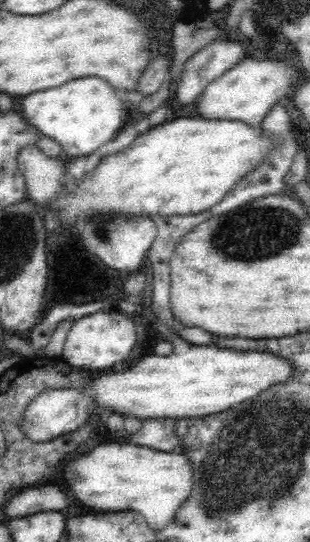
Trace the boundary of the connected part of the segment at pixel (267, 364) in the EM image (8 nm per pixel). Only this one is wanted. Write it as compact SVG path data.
M164 331L168 341L174 345L172 354L168 357L162 355L150 355L140 359L134 367L122 370L120 373L110 373L88 379L84 389L48 389L38 393L26 407L20 428L30 440L42 443L45 440L54 440L64 437L65 434L77 430L84 421L88 421L90 411L98 411L101 407L109 407L113 413L140 417L140 419L156 418L201 418L205 415L212 415L218 411L226 411L238 403L244 403L248 399L258 397L274 383L286 383L292 377L292 365L276 355L270 353L258 353L258 351L234 351L234 349L220 349L216 345L192 345L178 334L172 331Z

